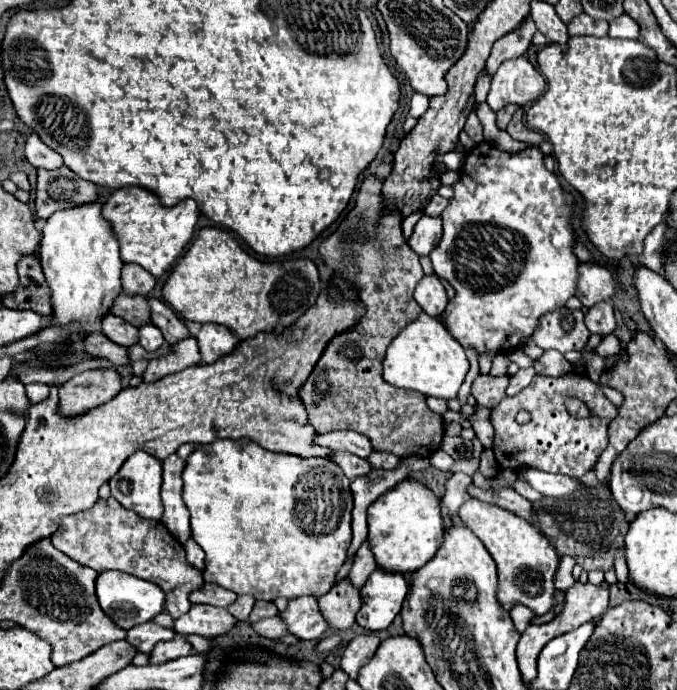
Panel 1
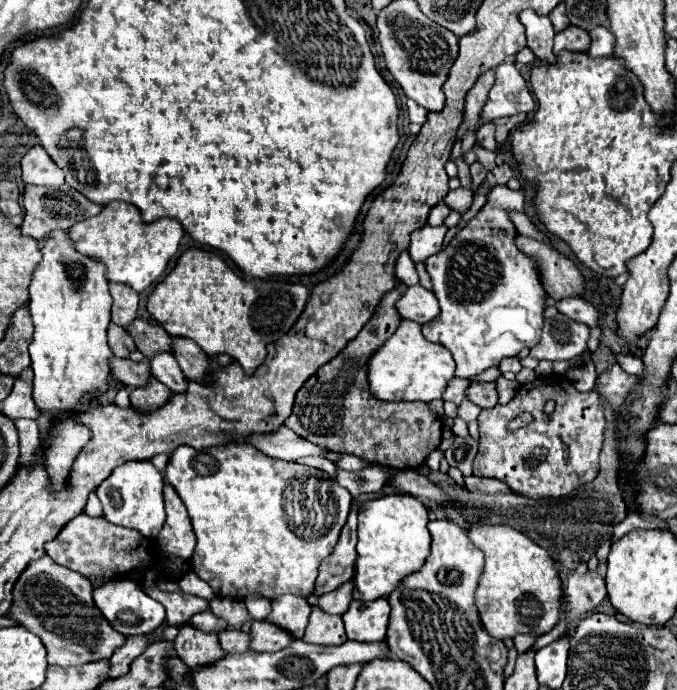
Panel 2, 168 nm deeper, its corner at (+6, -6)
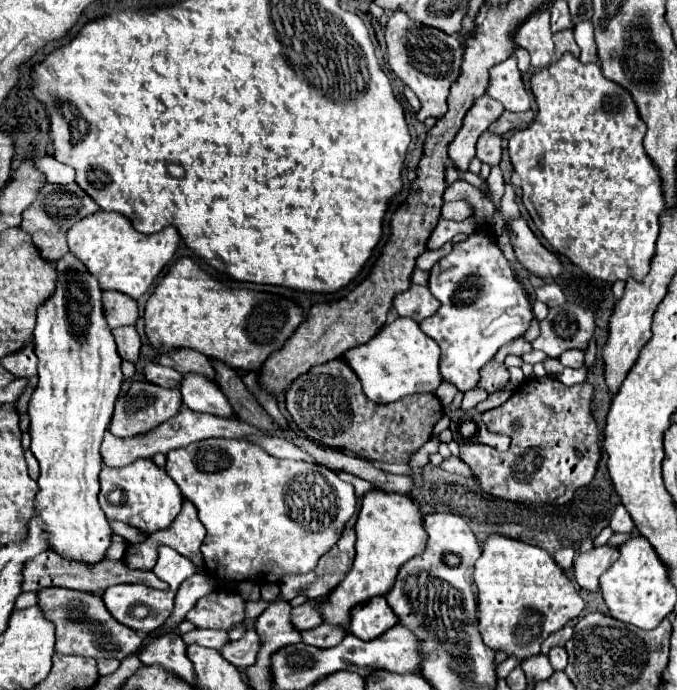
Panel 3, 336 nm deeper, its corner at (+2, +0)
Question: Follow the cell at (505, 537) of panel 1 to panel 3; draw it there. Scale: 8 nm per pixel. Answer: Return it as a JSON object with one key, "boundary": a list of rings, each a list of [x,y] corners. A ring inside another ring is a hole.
{"boundary":[[[490,535],[482,543],[482,557],[476,561],[474,581],[478,587],[478,631],[484,637],[484,643],[494,651],[504,649],[508,655],[516,655],[520,659],[536,655],[542,641],[550,633],[562,629],[584,609],[584,601],[578,595],[576,587],[556,565],[554,557],[548,551],[522,541],[514,541],[504,535]]]}

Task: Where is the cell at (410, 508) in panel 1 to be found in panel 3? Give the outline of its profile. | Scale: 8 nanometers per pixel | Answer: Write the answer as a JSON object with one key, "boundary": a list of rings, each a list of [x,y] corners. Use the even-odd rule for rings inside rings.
{"boundary":[[[372,489],[362,497],[362,507],[356,519],[356,559],[352,571],[344,581],[330,591],[324,605],[324,621],[332,625],[344,625],[348,631],[350,609],[364,603],[376,595],[386,595],[396,579],[398,569],[412,557],[424,551],[428,543],[428,533],[424,533],[422,511],[408,497],[400,493],[384,493],[382,489]]]}

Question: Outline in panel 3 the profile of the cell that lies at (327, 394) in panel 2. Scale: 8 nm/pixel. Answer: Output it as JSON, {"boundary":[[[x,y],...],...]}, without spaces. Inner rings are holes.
{"boundary":[[[342,357],[316,365],[304,377],[298,377],[286,391],[286,409],[304,437],[384,463],[408,463],[412,453],[430,439],[432,427],[444,415],[436,395],[412,395],[406,397],[406,403],[398,401],[392,407],[368,401],[360,379]]]}

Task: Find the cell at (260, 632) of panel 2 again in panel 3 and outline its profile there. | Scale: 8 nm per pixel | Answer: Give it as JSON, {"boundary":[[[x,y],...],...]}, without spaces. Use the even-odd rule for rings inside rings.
{"boundary":[[[248,629],[242,639],[232,641],[224,649],[220,649],[224,659],[234,663],[238,669],[246,669],[246,667],[254,665],[258,651],[260,651],[260,637],[254,629]]]}

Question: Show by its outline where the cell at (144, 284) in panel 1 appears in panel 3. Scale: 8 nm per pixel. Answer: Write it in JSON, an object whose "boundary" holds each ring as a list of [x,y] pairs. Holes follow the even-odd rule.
{"boundary":[[[104,293],[102,295],[108,327],[122,327],[122,325],[134,325],[138,319],[138,303],[132,301],[132,297],[124,297],[124,293]]]}

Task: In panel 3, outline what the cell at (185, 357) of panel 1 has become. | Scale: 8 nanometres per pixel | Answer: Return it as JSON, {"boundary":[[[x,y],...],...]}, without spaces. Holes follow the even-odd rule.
{"boundary":[[[136,381],[130,385],[128,393],[120,399],[120,403],[116,401],[116,409],[112,415],[112,423],[110,423],[110,431],[116,437],[136,437],[142,435],[154,427],[158,427],[160,423],[168,421],[170,417],[174,417],[178,413],[182,405],[182,397],[178,389],[164,389],[160,385],[152,385],[148,381]]]}

